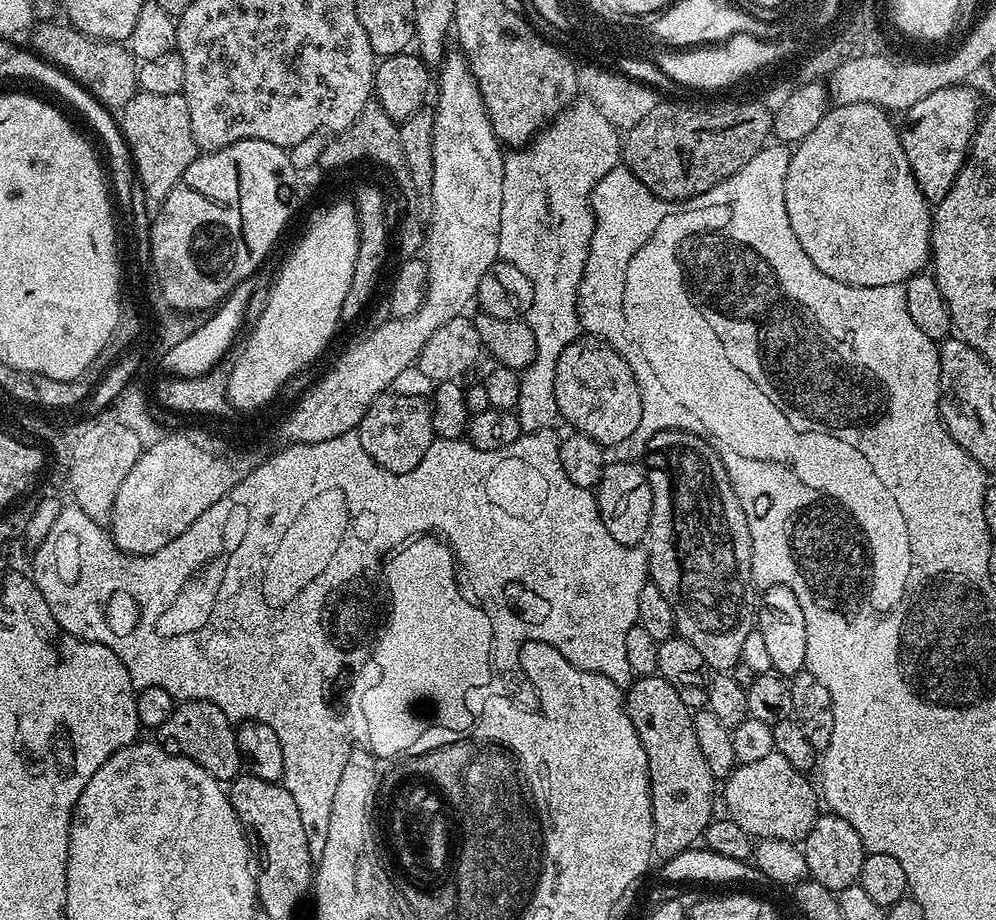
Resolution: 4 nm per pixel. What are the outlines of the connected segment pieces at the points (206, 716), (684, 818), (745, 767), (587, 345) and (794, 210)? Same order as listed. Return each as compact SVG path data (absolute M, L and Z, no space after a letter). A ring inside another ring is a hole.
M185 700L177 703L173 711L158 728L159 739L168 752L179 752L180 755L198 762L206 774L221 782L231 782L241 775L242 761L234 722L214 702L205 700Z
M657 674L633 679L626 690L626 707L646 750L654 826L652 851L665 862L693 847L703 837L706 826L714 819L712 799L718 796L718 780L710 766L706 766L706 757L694 735L693 709L678 698L666 678Z
M776 751L766 754L766 758L762 758L758 762L739 765L722 784L722 800L724 796L724 804L728 807L727 815L734 822L738 822L738 826L742 826L742 830L747 836L751 836L757 841L804 841L810 834L816 817L822 812L817 785L813 781L811 784L804 776L807 775L801 769L790 766L790 762L786 762L786 758L782 758L782 754L778 754Z
M578 338L558 354L558 366L554 370L554 398L558 402L561 417L569 420L575 431L584 436L594 438L605 449L611 450L615 444L631 441L638 430L638 422L642 422L642 394L638 382L634 378L634 370L618 354L618 350L610 347L605 340L595 338Z
M836 104L829 107L828 112L806 134L806 138L795 145L788 161L788 173L784 183L784 193L786 194L786 214L790 218L790 226L794 230L794 238L802 242L802 250L806 250L806 258L822 270L830 278L838 282L846 282L850 286L859 288L873 288L874 286L890 286L891 284L904 284L910 277L919 276L929 267L932 255L932 213L928 199L922 194L914 174L910 170L910 162L906 158L906 150L900 141L900 132L892 125L893 117L885 109L873 104Z

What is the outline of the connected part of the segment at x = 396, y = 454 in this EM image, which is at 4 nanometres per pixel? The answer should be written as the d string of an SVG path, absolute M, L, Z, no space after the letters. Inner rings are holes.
M387 390L378 394L366 410L358 427L360 445L379 468L406 474L414 470L418 462L422 462L426 450L432 445L432 406L427 395L415 396L412 392L394 391Z

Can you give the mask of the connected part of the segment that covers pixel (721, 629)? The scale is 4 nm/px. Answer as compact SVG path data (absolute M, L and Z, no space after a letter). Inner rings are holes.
M661 430L658 434L648 437L647 447L649 449L656 448L652 460L654 463L660 464L657 468L651 469L649 467L646 472L652 491L652 521L646 537L648 575L651 583L656 584L658 590L662 590L662 594L666 594L666 598L672 603L672 609L676 615L676 632L683 636L685 640L688 640L690 646L694 646L694 650L698 650L698 654L702 654L702 658L706 658L709 668L716 672L731 673L732 667L741 663L740 655L742 654L742 646L746 643L746 634L754 631L754 625L758 620L757 605L752 605L752 588L754 589L752 539L750 538L748 519L742 510L742 502L738 502L738 494L734 494L734 486L728 480L726 466L722 462L722 458L710 447L703 436L696 436L692 432L681 432L679 430Z

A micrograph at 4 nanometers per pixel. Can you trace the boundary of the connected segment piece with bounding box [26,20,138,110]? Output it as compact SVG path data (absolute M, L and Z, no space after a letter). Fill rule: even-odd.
M44 20L33 23L32 27L26 33L27 47L37 56L45 60L46 63L52 64L56 68L62 68L76 83L81 84L88 92L109 110L120 110L126 102L130 102L138 91L136 83L136 69L138 61L123 43L115 40L95 40L93 36L83 36L76 31L71 24L61 22L61 24L51 24L50 21Z

